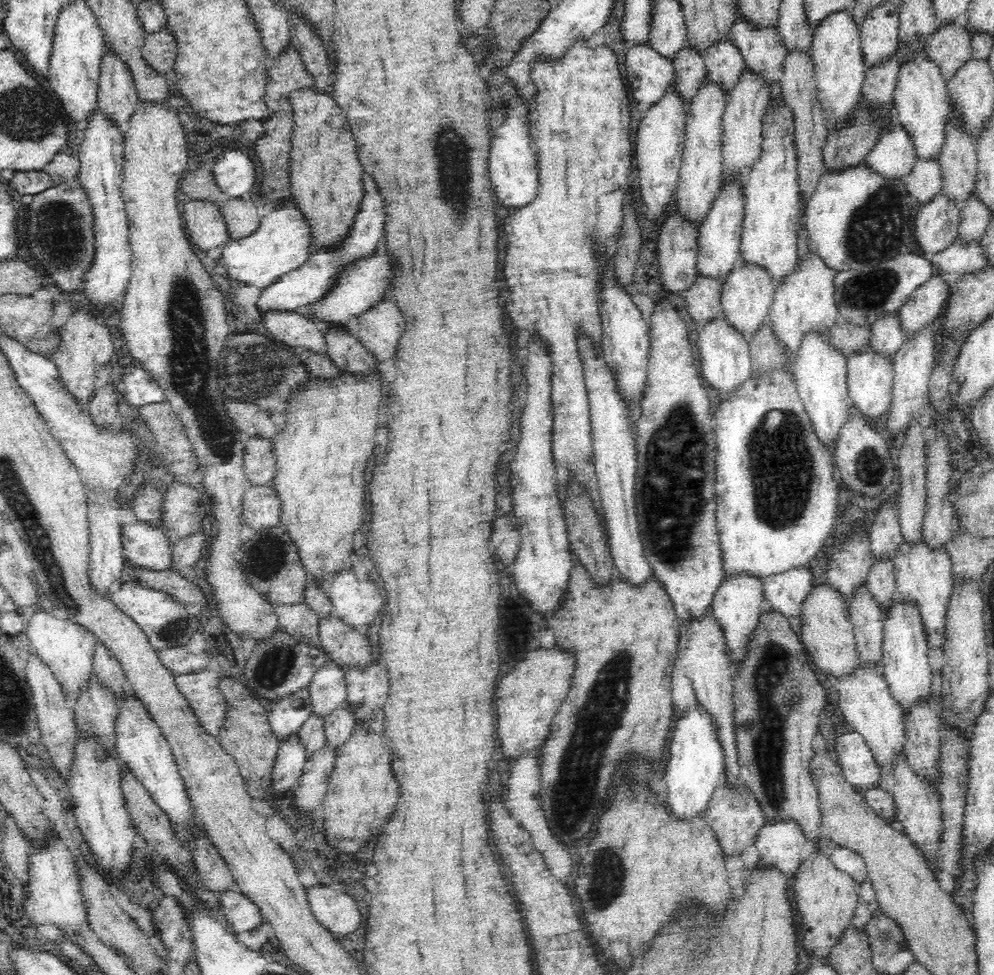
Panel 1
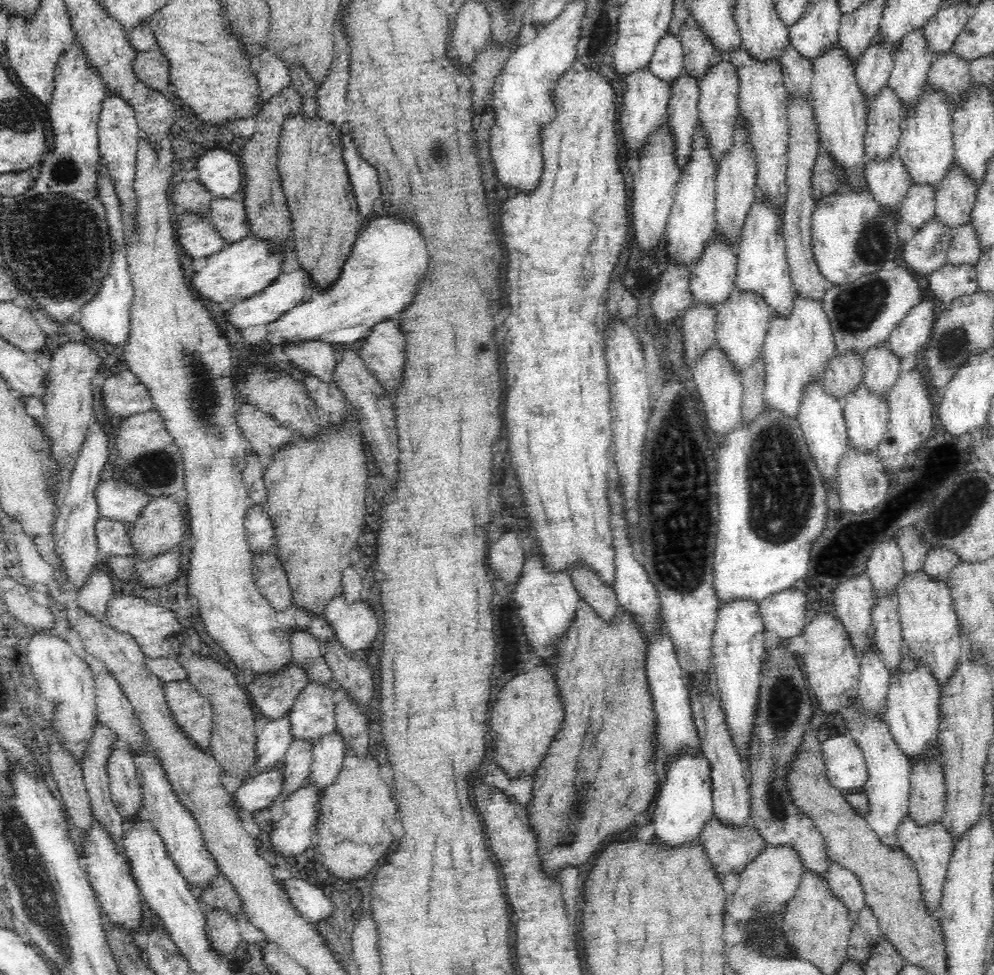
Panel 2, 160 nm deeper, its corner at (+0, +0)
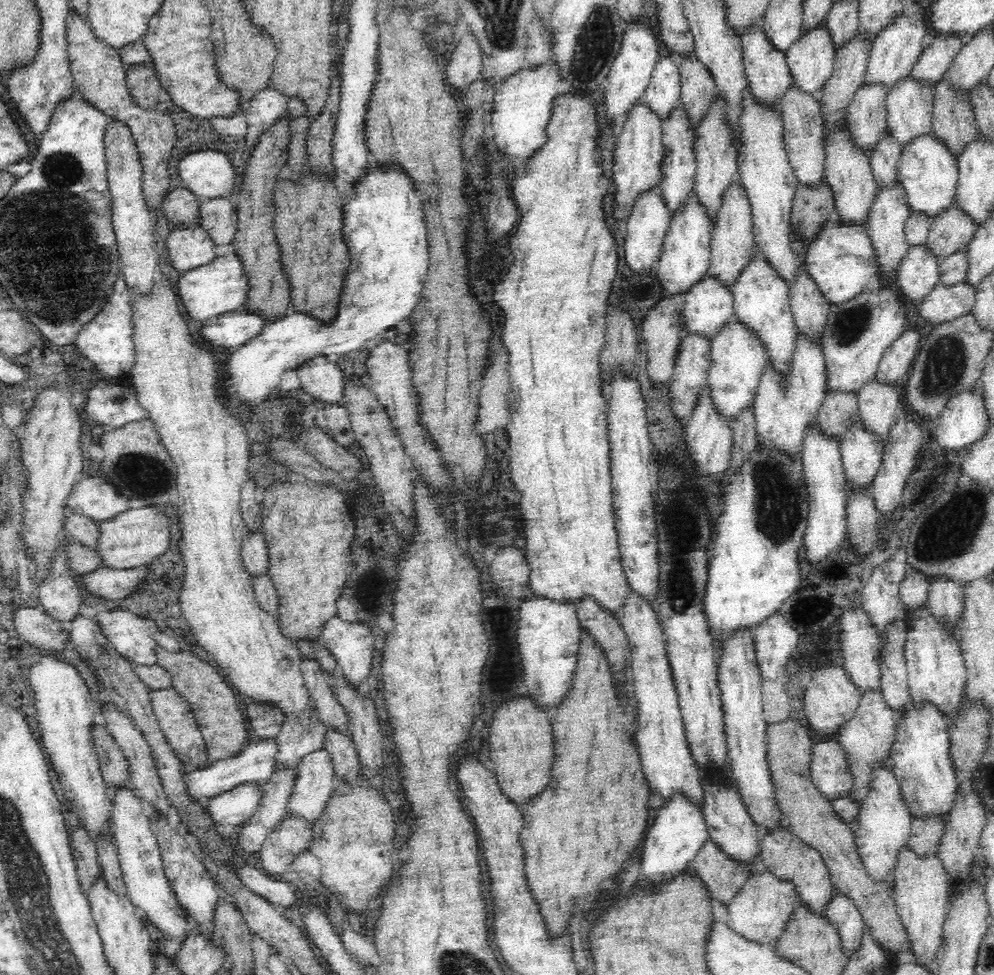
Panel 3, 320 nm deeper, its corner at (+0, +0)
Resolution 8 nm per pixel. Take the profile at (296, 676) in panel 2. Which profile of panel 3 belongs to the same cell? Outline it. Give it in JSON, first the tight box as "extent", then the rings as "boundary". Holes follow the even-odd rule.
{"extent":[247,702,284,738],"boundary":[[[248,702],[247,717],[256,738],[276,737],[284,722],[284,711],[274,705]]]}

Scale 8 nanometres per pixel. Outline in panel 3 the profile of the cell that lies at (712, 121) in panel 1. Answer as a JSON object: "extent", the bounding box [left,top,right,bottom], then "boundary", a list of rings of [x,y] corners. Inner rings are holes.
{"extent":[656,188,712,294],"boundary":[[[694,188],[685,197],[684,205],[672,213],[672,220],[666,231],[661,253],[656,262],[657,277],[662,287],[662,294],[683,292],[707,272],[712,262],[711,236],[712,218],[703,206]]]}

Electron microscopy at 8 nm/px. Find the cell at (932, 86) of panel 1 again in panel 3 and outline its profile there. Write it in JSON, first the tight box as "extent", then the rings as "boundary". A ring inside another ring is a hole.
{"extent":[896,132,958,218],"boundary":[[[934,132],[920,133],[901,147],[896,178],[906,189],[909,209],[924,211],[934,218],[937,212],[954,204],[958,175],[957,156]]]}

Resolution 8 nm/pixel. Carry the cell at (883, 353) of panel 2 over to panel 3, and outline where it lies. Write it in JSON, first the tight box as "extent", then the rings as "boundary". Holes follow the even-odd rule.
{"extent":[858,374,902,441],"boundary":[[[875,374],[859,388],[858,412],[867,428],[880,434],[884,441],[896,419],[896,412],[901,404],[900,396],[902,390],[897,383],[878,381]]]}

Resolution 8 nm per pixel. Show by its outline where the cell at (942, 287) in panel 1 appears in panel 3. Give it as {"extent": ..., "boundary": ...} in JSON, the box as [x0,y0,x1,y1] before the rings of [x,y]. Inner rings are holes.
{"extent":[875,326,922,383],"boundary":[[[916,326],[904,329],[904,332],[886,348],[875,374],[876,379],[886,383],[897,383],[902,380],[904,374],[912,368],[912,362],[916,360],[920,342],[922,334],[918,332]]]}

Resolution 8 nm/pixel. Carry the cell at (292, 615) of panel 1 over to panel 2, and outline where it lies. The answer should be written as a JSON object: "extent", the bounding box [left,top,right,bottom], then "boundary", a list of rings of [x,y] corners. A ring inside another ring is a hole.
{"extent":[290,627,331,682],"boundary":[[[294,627],[290,635],[291,660],[308,669],[309,681],[330,682],[331,670],[323,658],[329,636],[316,636],[308,629]]]}

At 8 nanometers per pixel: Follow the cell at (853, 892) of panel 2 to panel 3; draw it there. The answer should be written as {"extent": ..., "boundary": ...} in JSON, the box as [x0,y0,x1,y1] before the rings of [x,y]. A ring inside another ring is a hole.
{"extent":[823,889,865,957],"boundary":[[[834,889],[834,896],[830,898],[823,912],[839,928],[843,950],[849,957],[860,946],[865,927],[862,912],[858,909],[856,901],[842,890]]]}

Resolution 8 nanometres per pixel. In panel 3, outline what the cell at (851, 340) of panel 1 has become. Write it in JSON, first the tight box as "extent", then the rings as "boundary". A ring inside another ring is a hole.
{"extent":[817,389,859,441],"boundary":[[[832,389],[827,391],[817,414],[817,422],[829,436],[837,436],[839,441],[845,429],[852,424],[852,416],[859,410],[856,391]]]}

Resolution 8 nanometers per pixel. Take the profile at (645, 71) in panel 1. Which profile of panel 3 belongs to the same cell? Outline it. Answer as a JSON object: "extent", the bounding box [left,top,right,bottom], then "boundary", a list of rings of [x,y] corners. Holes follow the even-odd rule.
{"extent":[612,97,664,222],"boundary":[[[643,97],[628,109],[621,122],[621,131],[616,136],[613,151],[613,182],[616,186],[612,201],[612,216],[621,222],[627,220],[637,196],[647,188],[660,182],[662,173],[660,162],[664,158],[663,120]]]}

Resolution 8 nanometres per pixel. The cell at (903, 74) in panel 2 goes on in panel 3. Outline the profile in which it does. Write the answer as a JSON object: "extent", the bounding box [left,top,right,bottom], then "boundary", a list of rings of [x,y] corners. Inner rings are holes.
{"extent":[887,73,933,146],"boundary":[[[912,73],[900,77],[888,89],[887,130],[900,146],[920,133],[932,132],[933,86],[916,79]]]}

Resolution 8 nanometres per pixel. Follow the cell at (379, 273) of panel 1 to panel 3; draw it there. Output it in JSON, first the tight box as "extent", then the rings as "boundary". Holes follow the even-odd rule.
{"extent":[224,162,429,406],"boundary":[[[372,162],[368,176],[356,184],[345,204],[343,233],[348,242],[350,264],[341,288],[336,314],[329,321],[320,321],[312,313],[295,310],[293,314],[285,313],[272,320],[258,336],[231,351],[226,366],[224,393],[235,398],[236,402],[241,401],[244,406],[258,406],[274,393],[285,371],[296,370],[301,362],[316,355],[334,358],[352,355],[377,341],[382,333],[394,328],[404,318],[408,320],[414,306],[420,302],[429,268],[429,244],[423,213],[421,198],[404,171],[399,168],[383,170]]]}

